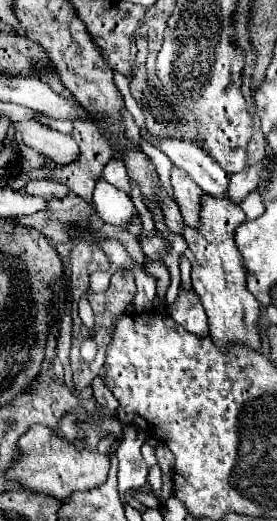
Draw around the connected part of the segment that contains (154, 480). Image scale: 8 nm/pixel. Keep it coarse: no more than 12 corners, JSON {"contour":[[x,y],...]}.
{"contour":[[158,464],[149,468],[148,482],[161,504],[162,472]]}

